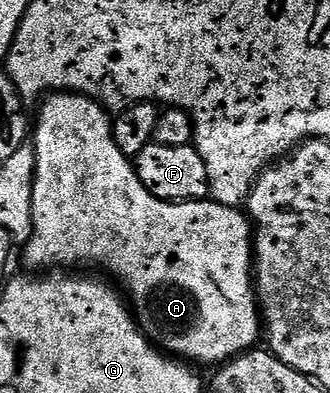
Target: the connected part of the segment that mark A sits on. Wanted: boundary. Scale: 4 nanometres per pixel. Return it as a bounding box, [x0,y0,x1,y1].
[22,91,262,367]

